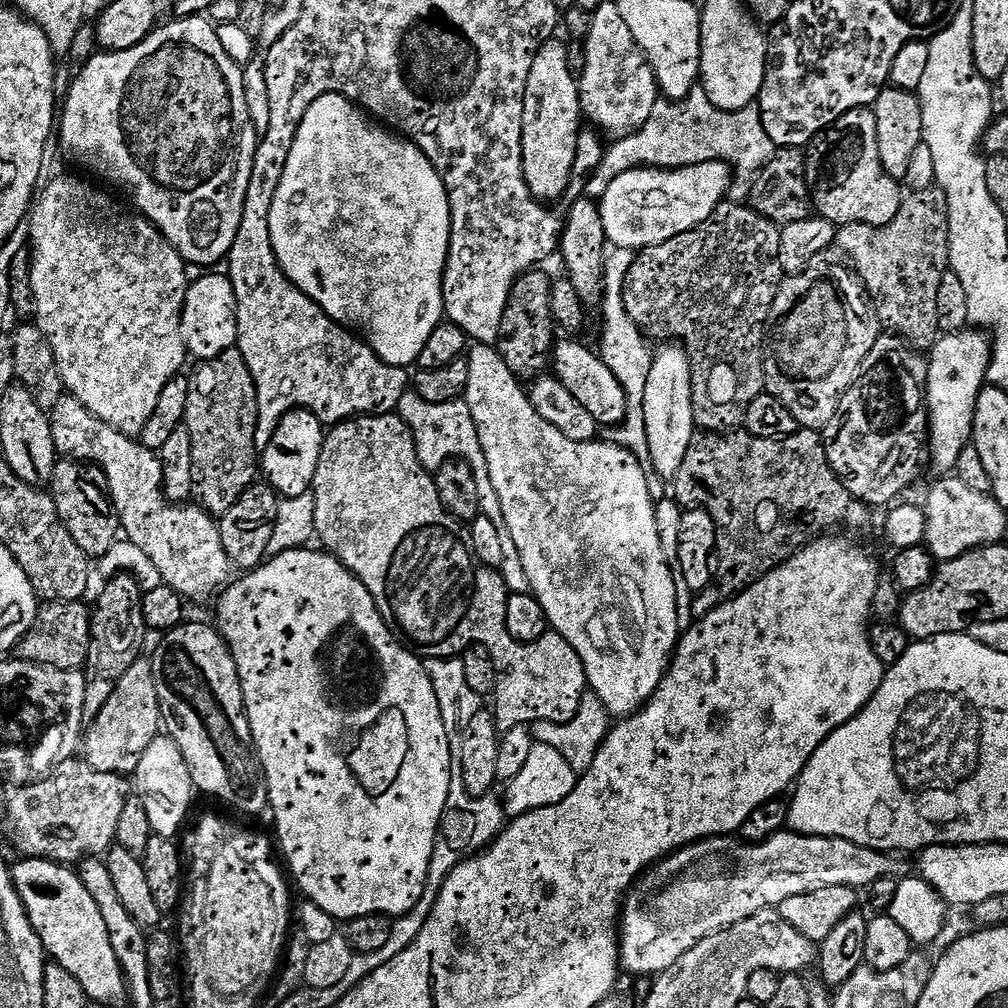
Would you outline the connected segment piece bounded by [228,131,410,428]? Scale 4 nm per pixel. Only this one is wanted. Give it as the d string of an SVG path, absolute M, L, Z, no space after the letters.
M266 131L263 133L256 151L256 160L252 164L252 181L245 198L244 216L240 230L236 233L235 245L229 252L228 279L235 290L236 324L239 326L237 351L245 360L254 384L280 384L278 400L282 400L282 408L276 410L280 412L276 416L279 421L297 410L314 414L328 428L337 427L336 424L352 416L393 415L393 411L403 402L407 390L410 390L409 381L407 384L404 380L398 380L397 371L382 363L368 344L340 324L332 322L319 306L289 282L277 262L273 243L270 242L268 219L280 176L288 162L289 147L289 144L281 142L276 136L270 136Z

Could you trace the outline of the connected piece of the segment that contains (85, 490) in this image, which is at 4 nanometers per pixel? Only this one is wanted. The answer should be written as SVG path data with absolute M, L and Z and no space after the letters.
M76 462L61 463L54 473L55 483L51 485L50 495L56 503L60 520L66 526L70 538L78 542L85 556L104 558L118 541L117 514L113 511L109 494L103 487L95 488L92 484L84 484L88 476L79 466L81 467Z

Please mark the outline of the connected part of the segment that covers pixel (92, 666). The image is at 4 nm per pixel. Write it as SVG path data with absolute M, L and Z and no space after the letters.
M116 574L108 580L109 584L100 592L100 597L96 600L96 608L91 609L92 613L92 645L88 647L88 663L86 665L86 675L88 677L88 686L84 689L83 715L88 718L95 718L97 714L110 702L110 694L118 686L118 682L130 670L132 663L141 655L140 647L144 644L144 632L146 625L144 615L142 614L142 591L135 580L129 574Z

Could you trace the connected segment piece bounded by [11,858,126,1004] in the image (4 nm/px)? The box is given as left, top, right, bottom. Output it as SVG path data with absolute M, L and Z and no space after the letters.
M24 858L20 865L11 869L12 882L24 908L28 911L30 922L44 944L44 951L52 956L57 965L65 968L71 976L78 978L84 995L89 1001L112 1004L125 999L126 985L124 971L120 968L110 946L110 934L98 902L90 898L84 881L71 867L57 864L54 860Z

